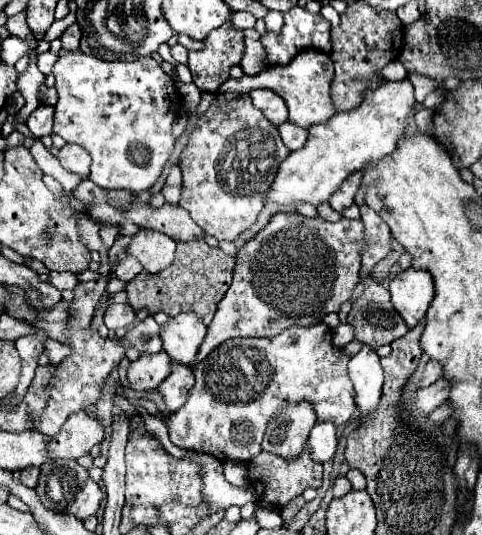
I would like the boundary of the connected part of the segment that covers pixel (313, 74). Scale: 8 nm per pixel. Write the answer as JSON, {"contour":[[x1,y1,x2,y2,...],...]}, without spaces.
{"contour":[[302,50,292,58,290,64,284,64,284,66,278,64,278,66,264,70,262,74,242,76,240,80,228,78,222,84,222,90,218,90,218,92,228,94,228,98,236,98,242,94,250,94,256,88,270,88,278,96,284,98,284,102,290,110,290,122,294,122,302,128,310,128,314,124,326,122,332,114,335,114,335,108,332,108,332,102,330,102,330,82,332,82,330,56,320,50]]}

